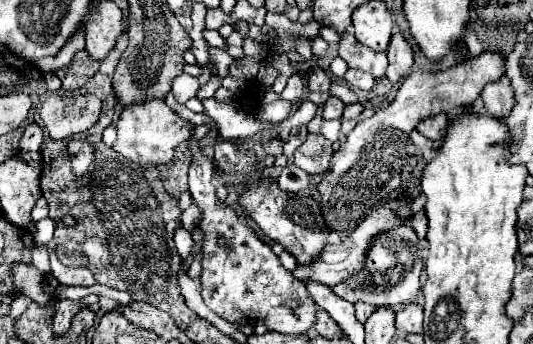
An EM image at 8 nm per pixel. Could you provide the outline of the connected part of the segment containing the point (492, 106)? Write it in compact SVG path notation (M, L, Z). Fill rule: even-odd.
M507 77L499 79L497 83L489 83L485 87L485 91L481 93L483 97L483 103L485 103L485 109L495 115L495 117L505 117L513 111L513 107L517 105L517 99L515 99L515 91L513 91L513 85L509 83Z

